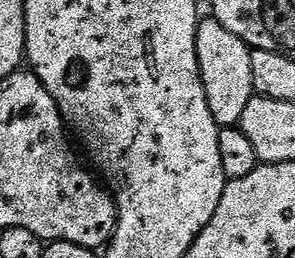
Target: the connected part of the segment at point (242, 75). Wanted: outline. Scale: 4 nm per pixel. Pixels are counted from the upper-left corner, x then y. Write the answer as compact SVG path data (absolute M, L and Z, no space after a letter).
M199 20L196 35L198 66L204 83L204 95L208 95L208 107L220 127L237 126L248 108L248 103L256 96L252 83L250 51L249 45L232 35L232 31L228 31L228 27L224 27L219 21Z

